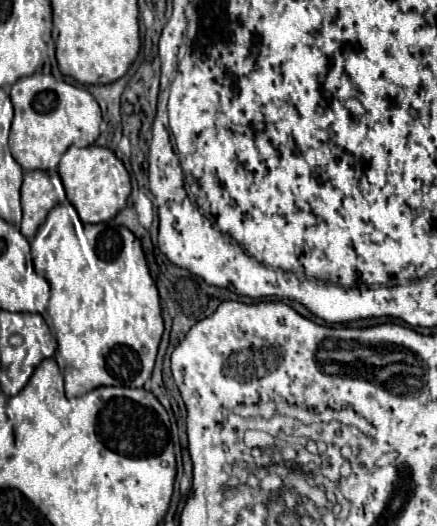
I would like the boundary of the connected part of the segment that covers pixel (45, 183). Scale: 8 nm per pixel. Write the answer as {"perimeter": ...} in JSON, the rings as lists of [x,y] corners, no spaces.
{"perimeter":[[[32,170],[24,174],[22,182],[22,228],[20,232],[30,240],[48,212],[67,201],[64,186],[57,172],[51,174]]]}

